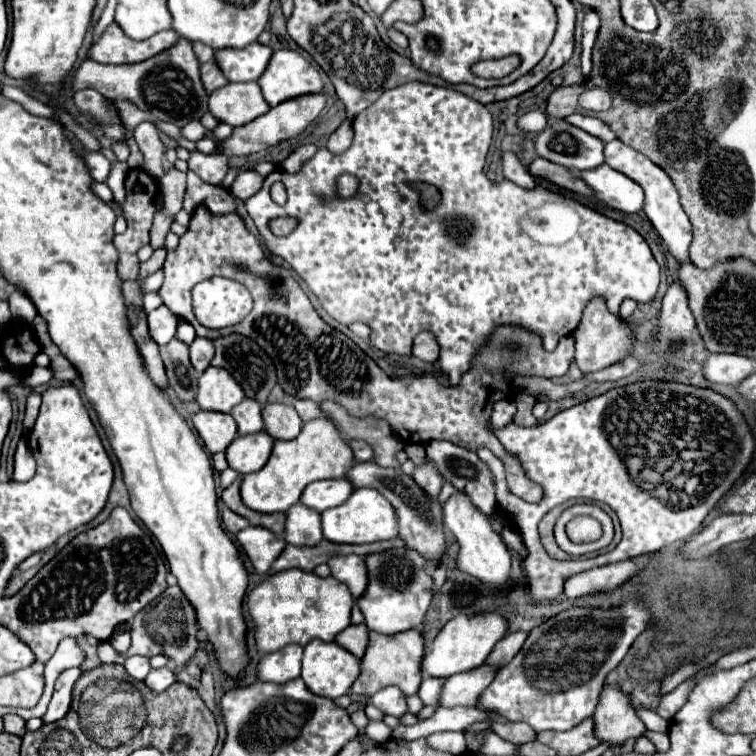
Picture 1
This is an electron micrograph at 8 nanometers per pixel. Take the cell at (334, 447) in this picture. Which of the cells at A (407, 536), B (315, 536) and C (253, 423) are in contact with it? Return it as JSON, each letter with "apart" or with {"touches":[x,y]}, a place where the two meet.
{"A":{"touches":[349,469]},"B":{"touches":[292,506]},"C":"apart"}

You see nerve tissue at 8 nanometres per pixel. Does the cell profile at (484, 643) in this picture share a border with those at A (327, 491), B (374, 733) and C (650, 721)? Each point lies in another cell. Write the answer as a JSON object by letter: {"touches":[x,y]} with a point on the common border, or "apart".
{"A":"apart","B":"apart","C":"apart"}

